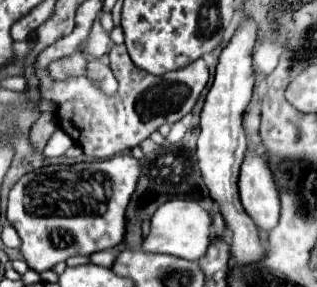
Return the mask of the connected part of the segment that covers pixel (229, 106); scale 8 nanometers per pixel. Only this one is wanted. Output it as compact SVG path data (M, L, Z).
M245 19L241 21L229 45L223 49L217 71L215 71L215 81L207 93L205 107L201 111L201 135L197 141L197 159L199 159L203 181L209 189L213 203L219 207L223 215L227 229L231 229L233 233L231 259L235 267L251 265L265 257L265 245L259 237L259 229L251 221L251 217L245 213L241 199L239 199L239 187L237 187L239 169L241 169L241 163L247 151L245 133L243 133L243 113L251 101L251 91L255 83L253 65L251 65L251 51L255 45L255 35L257 35L255 21Z

